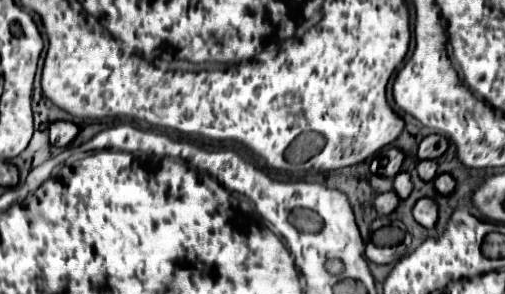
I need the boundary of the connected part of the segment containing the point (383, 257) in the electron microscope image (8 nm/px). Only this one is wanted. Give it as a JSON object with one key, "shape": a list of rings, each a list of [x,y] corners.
{"shape":[[[367,243],[365,245],[365,257],[373,263],[395,263],[399,261],[399,257],[407,251],[407,247],[401,243],[401,245],[395,245],[395,247],[375,247],[373,243]]]}

